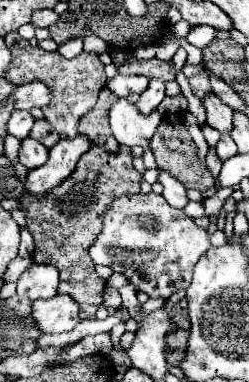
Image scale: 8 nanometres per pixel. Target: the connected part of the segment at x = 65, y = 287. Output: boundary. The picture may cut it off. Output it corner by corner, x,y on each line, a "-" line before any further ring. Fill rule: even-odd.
99,145
79,159
75,171
57,187
53,187
43,199
25,193
19,199
19,209
25,213
27,229
35,239
35,263
53,265
59,271
59,293
71,295
81,307
81,319
95,319
95,311
103,303
105,281
95,273
95,263
89,257
89,247
95,243
103,227
103,217
111,209
111,203
121,195
141,191
141,173
133,167
131,149
119,145
117,153
107,153

